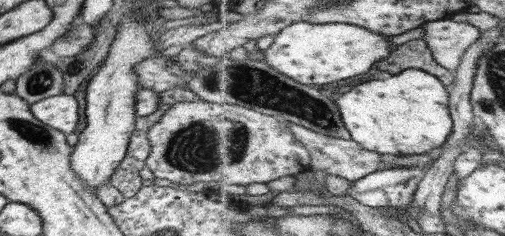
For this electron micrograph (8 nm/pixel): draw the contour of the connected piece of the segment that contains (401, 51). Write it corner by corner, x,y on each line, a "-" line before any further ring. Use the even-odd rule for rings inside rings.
422,38
394,46
391,55
387,59
381,59
378,63
379,69
389,71
393,75
413,68
428,71
431,75
438,76
449,88
456,80
456,72
443,67
443,64
437,63
431,55
431,49
427,47
427,43

